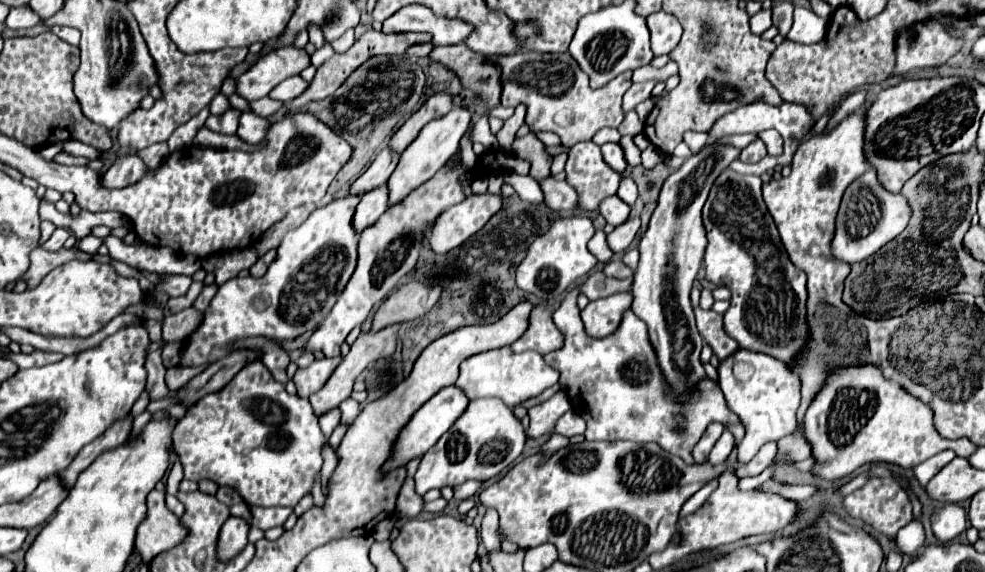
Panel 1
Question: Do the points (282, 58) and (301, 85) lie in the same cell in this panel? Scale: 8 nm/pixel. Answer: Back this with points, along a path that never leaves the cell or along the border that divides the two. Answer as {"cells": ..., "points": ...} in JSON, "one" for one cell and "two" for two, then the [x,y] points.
{"cells":"two","points":[[269,96],[273,87],[278,85],[283,79],[293,75],[300,75]]}

